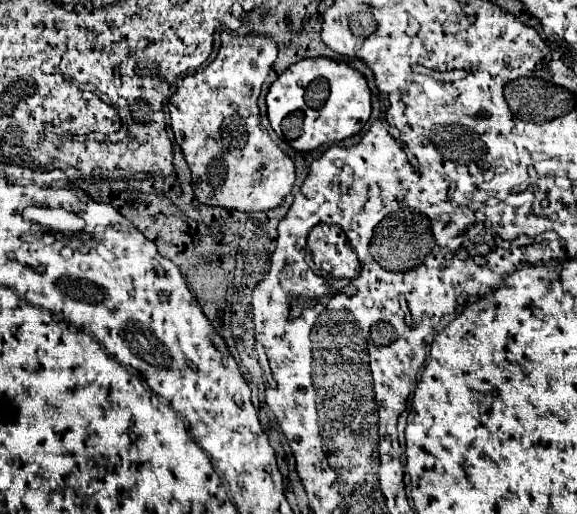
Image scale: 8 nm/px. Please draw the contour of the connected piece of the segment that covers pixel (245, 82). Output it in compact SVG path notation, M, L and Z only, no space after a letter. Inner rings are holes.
M222 33L222 45L218 49L216 59L208 67L198 69L192 77L184 77L182 81L176 83L176 93L170 97L168 105L170 127L190 167L194 197L198 203L242 213L270 211L278 207L290 193L294 185L294 163L290 157L286 157L286 153L270 139L268 131L262 127L260 111L256 105L260 87L266 81L276 55L278 47L272 39L256 35L232 37L228 33Z

